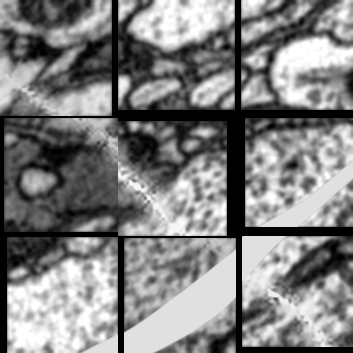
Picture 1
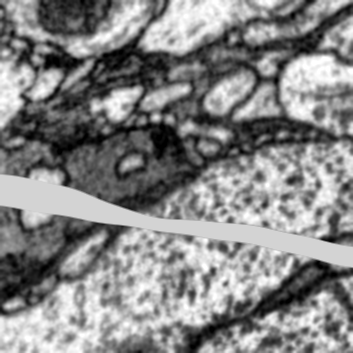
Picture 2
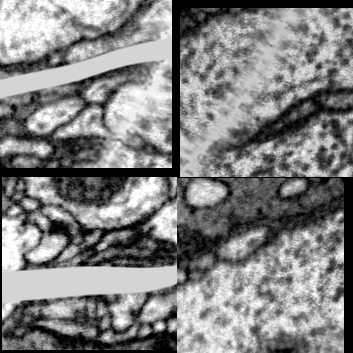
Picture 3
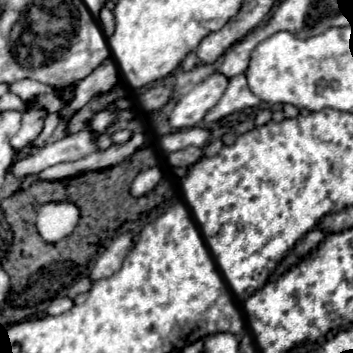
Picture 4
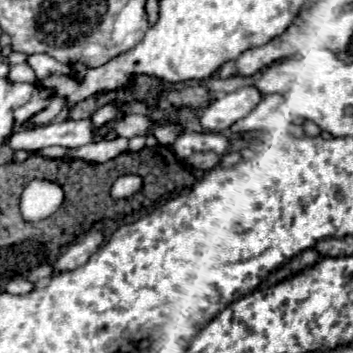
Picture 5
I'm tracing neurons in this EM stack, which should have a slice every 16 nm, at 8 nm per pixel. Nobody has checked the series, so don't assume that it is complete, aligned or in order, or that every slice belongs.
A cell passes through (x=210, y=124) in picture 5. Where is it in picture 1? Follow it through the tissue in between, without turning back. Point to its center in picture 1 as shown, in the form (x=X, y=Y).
(x=207, y=96)

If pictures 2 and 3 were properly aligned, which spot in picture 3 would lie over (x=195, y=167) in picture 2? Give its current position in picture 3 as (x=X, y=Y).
(x=196, y=22)

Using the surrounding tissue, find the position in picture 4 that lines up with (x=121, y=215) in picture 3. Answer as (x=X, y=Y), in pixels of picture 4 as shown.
(x=88, y=59)

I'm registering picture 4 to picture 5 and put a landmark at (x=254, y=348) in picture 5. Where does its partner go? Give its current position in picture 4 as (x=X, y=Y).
(x=275, y=341)

